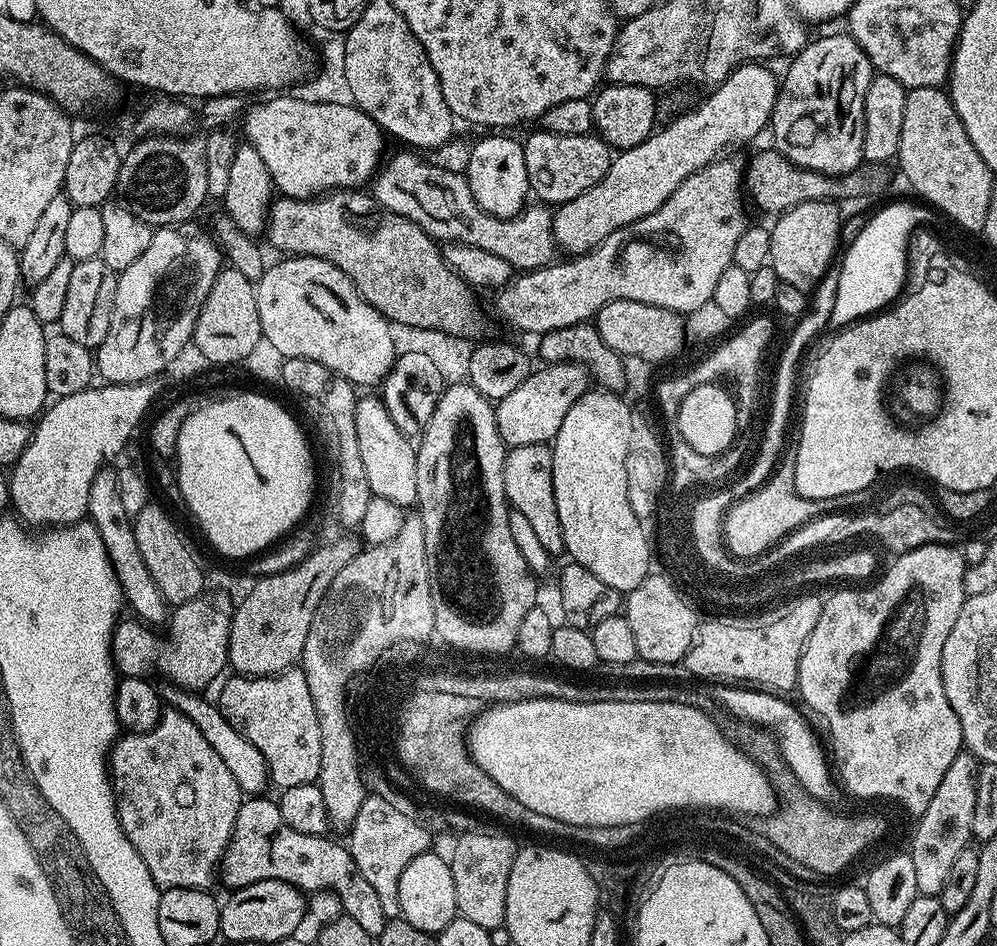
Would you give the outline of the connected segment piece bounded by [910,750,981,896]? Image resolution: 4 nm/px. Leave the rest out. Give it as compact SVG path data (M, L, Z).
M960 751L954 762L950 762L950 770L946 770L942 782L938 782L938 790L934 790L930 806L926 806L924 813L915 821L910 854L914 858L914 875L921 896L939 896L942 886L946 886L958 854L962 854L962 850L969 847L973 839L976 775L980 773L980 769L981 765L971 752Z

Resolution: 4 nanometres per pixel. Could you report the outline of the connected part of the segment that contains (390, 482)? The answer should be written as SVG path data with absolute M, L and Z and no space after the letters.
M361 399L357 405L357 438L359 453L362 454L363 469L373 496L386 498L400 508L407 509L416 504L418 490L417 445L406 434L394 426L394 418L386 410L383 399Z

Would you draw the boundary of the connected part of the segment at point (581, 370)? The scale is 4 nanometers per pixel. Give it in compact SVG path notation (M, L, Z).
M549 364L541 369L541 372L533 371L522 386L517 386L495 405L498 430L505 445L517 448L555 440L566 414L570 414L570 406L589 391L590 373L580 364Z

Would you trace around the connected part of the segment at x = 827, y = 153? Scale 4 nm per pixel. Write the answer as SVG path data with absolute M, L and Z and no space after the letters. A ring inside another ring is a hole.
M850 34L843 35L813 39L787 61L788 73L782 76L780 94L776 97L770 121L770 133L776 139L776 151L782 153L794 166L833 178L857 171L864 160L864 103L866 90L874 75L870 58L866 58L862 46L858 46L858 42Z

